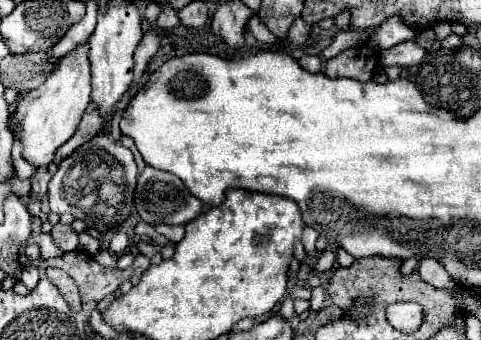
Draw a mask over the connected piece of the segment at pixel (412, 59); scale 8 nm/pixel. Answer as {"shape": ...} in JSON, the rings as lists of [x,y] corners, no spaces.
{"shape":[[[409,40],[409,42],[401,42],[401,44],[395,44],[387,50],[383,50],[381,64],[383,64],[383,68],[393,66],[393,64],[407,68],[407,66],[419,64],[423,60],[423,56],[425,56],[425,50],[419,48],[413,40]]]}

